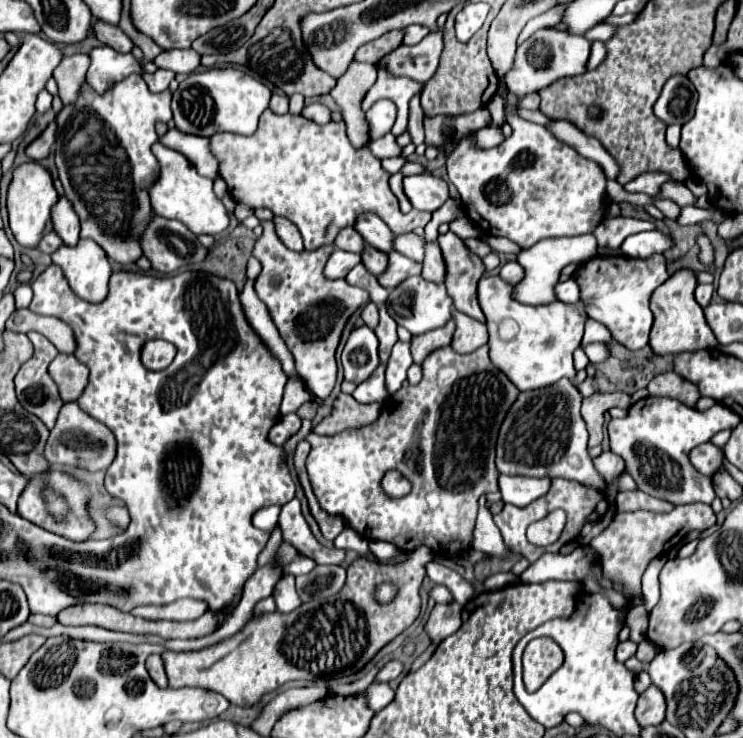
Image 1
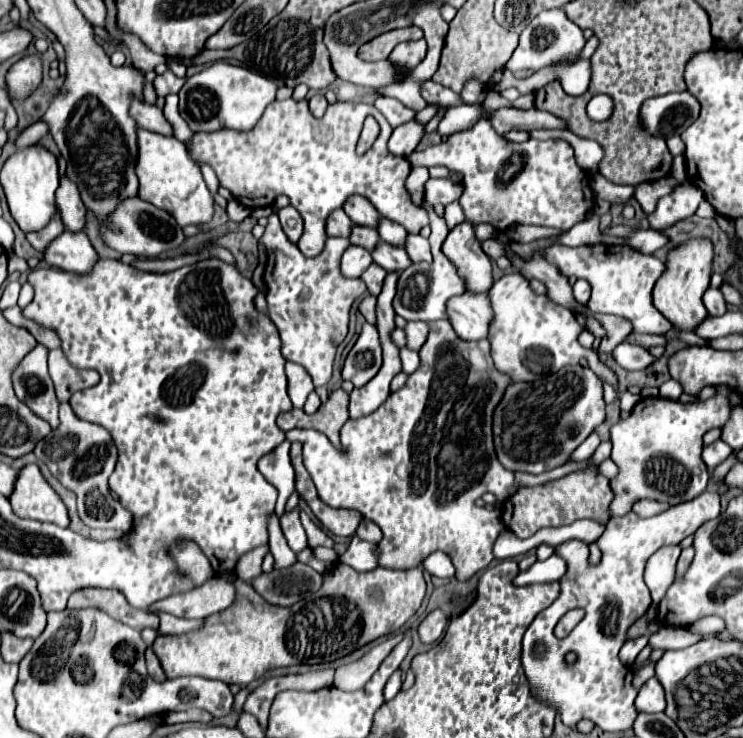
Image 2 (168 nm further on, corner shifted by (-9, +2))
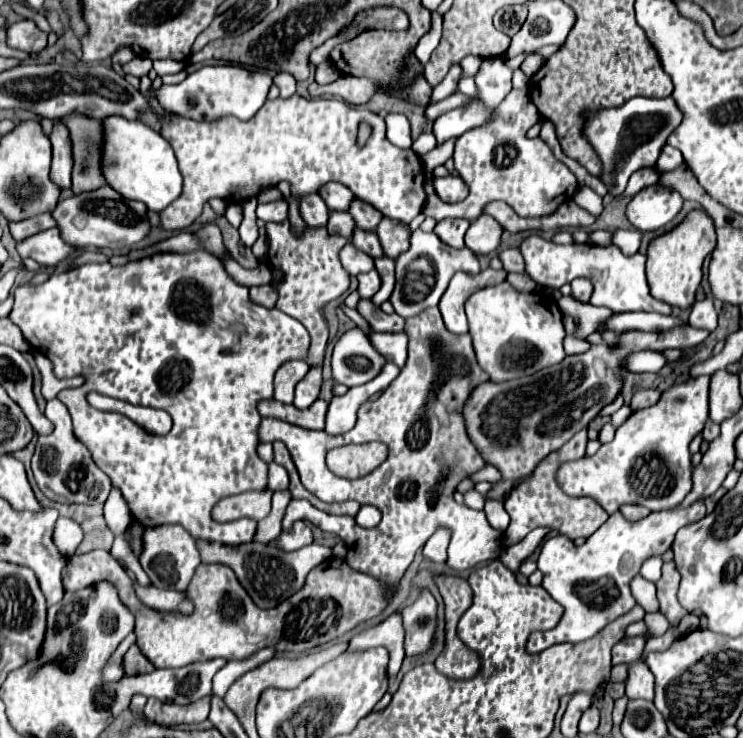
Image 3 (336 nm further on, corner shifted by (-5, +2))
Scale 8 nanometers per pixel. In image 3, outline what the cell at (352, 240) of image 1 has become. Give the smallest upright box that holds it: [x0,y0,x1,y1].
[301,196,329,228]

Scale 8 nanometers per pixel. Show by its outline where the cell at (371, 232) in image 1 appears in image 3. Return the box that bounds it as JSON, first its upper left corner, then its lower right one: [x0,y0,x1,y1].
[321,182,355,212]

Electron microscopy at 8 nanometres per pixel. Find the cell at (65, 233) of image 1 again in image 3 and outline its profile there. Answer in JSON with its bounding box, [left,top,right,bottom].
[51,126,73,190]

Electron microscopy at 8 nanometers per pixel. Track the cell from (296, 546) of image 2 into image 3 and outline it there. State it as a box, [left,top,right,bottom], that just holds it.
[259,308,501,582]

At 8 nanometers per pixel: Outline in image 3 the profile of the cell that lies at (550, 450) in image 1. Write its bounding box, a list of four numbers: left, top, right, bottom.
[465,326,709,500]

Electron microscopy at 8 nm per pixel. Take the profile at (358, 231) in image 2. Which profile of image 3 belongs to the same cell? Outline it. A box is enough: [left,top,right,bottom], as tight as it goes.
[327,212,355,240]

